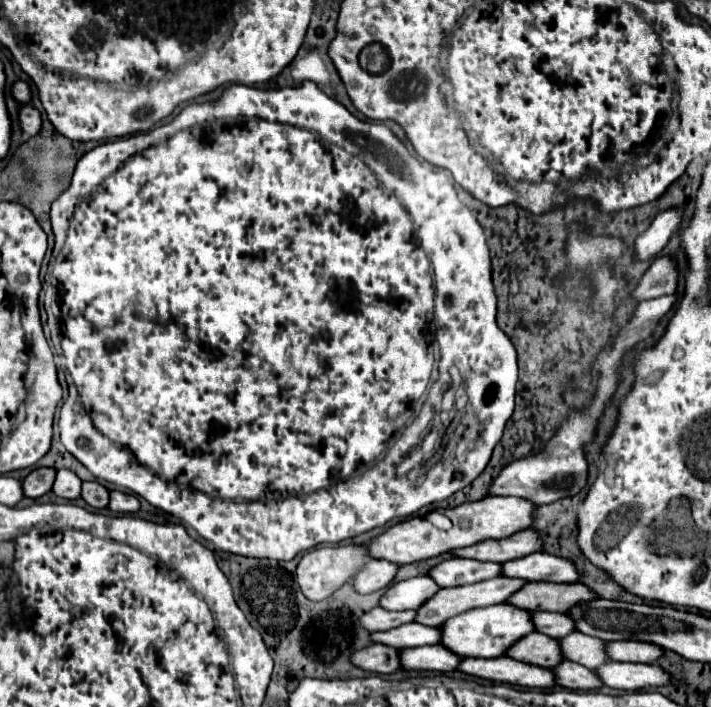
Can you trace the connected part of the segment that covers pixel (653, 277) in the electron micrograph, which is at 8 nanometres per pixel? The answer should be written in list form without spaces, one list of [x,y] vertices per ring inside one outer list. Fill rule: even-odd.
[[[659,256],[651,262],[649,270],[643,274],[633,296],[641,302],[641,300],[659,298],[665,294],[675,294],[677,276],[679,276],[679,270],[675,260],[671,256]]]

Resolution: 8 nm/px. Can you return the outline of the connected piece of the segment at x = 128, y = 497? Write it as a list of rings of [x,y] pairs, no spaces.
[[[115,490],[115,492],[111,492],[109,508],[119,514],[131,514],[131,512],[139,510],[139,500],[133,494],[125,494],[125,492]]]

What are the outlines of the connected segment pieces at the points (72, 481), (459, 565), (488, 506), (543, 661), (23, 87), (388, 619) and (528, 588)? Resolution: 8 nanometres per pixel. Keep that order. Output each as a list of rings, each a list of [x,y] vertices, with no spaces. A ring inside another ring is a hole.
[[[63,468],[63,470],[57,472],[55,484],[53,484],[53,492],[55,492],[57,496],[65,498],[65,500],[75,500],[75,498],[79,498],[79,494],[81,494],[81,484],[83,484],[83,482],[81,482],[81,478],[79,478],[75,472]]]
[[[451,558],[441,564],[437,564],[429,576],[437,580],[437,584],[445,586],[463,586],[463,584],[475,584],[481,580],[489,580],[493,576],[501,574],[501,564],[497,562],[479,562],[479,560],[467,560],[467,558]]]
[[[487,496],[477,502],[465,502],[457,508],[443,510],[445,516],[451,518],[451,522],[453,522],[453,528],[447,532],[435,528],[427,518],[411,518],[411,520],[391,526],[387,532],[383,532],[375,540],[371,540],[373,544],[369,544],[369,552],[375,558],[385,558],[395,564],[411,564],[411,562],[427,560],[427,558],[457,550],[457,548],[473,546],[473,544],[479,544],[485,540],[509,538],[515,532],[527,530],[529,524],[533,524],[533,512],[537,508],[539,508],[537,504],[533,504],[529,500],[517,500],[513,496],[511,498],[509,496]]]
[[[545,634],[525,636],[523,640],[519,640],[517,644],[513,644],[509,648],[507,656],[521,660],[521,662],[527,662],[527,664],[543,666],[543,668],[555,668],[565,658],[561,652],[561,644]]]
[[[17,80],[13,84],[13,98],[19,104],[29,104],[29,100],[31,100],[31,88],[29,88],[29,84],[23,82],[23,80]]]
[[[377,606],[371,612],[361,616],[361,624],[371,632],[385,632],[385,630],[391,630],[395,626],[401,626],[401,624],[413,622],[413,620],[415,620],[415,610],[389,612],[389,610],[381,608],[381,606]]]
[[[529,582],[525,584],[525,588],[521,588],[519,592],[515,592],[507,602],[515,604],[519,608],[525,608],[529,612],[537,612],[537,610],[549,610],[549,612],[569,612],[569,608],[573,608],[579,602],[589,602],[595,600],[599,596],[593,596],[593,592],[589,592],[589,588],[585,588],[585,584],[581,586],[577,584],[553,584],[553,582]]]

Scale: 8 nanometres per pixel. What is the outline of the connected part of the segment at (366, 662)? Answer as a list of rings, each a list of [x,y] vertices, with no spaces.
[[[371,644],[371,646],[355,652],[351,662],[363,670],[377,672],[377,674],[391,674],[401,668],[399,650],[383,646],[383,644]]]

